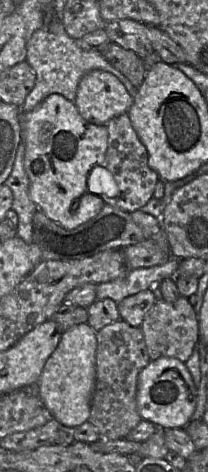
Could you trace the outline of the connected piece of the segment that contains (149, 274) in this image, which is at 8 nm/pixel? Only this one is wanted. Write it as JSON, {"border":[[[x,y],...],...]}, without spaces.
{"border":[[[172,257],[164,264],[131,270],[124,277],[97,284],[96,300],[110,298],[117,304],[124,298],[135,295],[151,287],[153,282],[172,278],[176,282],[175,272],[180,259]]]}

